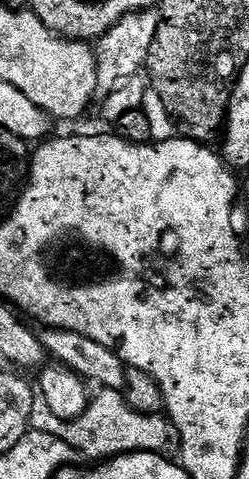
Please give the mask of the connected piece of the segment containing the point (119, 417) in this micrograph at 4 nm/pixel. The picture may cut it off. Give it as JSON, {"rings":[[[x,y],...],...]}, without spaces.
{"rings":[[[100,388],[99,391],[89,399],[86,410],[78,418],[73,420],[56,420],[51,425],[51,432],[66,446],[70,446],[77,454],[88,462],[103,462],[112,460],[115,456],[125,456],[127,452],[159,452],[165,451],[168,444],[168,432],[170,436],[170,421],[164,414],[149,414],[136,412],[127,402],[125,393],[114,388]]]}

